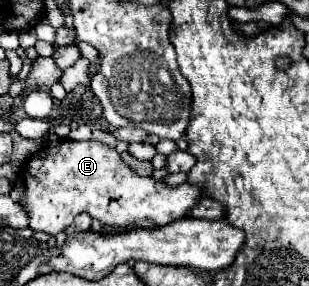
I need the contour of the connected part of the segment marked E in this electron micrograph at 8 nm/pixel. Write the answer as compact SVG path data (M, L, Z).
M66 139L58 145L46 145L28 159L24 174L19 178L26 185L26 201L22 205L30 215L30 227L50 235L66 229L76 213L82 211L90 213L90 217L98 219L102 225L112 227L134 227L138 221L166 225L186 217L188 209L200 199L200 191L194 185L182 183L172 189L152 177L136 175L116 149L96 141Z

